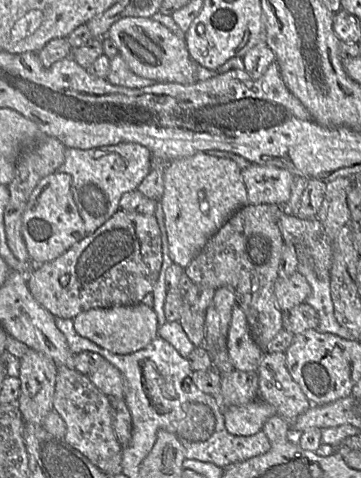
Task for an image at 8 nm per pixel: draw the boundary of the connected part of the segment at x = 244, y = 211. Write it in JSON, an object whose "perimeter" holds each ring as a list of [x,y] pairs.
{"perimeter":[[[258,204],[258,205],[246,205],[236,211],[230,219],[211,237],[211,239],[207,242],[205,247],[201,250],[201,252],[184,268],[184,274],[192,281],[193,284],[205,287],[211,287],[214,289],[219,289],[222,287],[227,287],[231,289],[236,295],[236,305],[240,307],[247,318],[247,323],[249,325],[251,336],[257,346],[264,352],[267,349],[267,346],[271,342],[271,340],[275,337],[275,335],[282,329],[282,313],[278,306],[276,305],[276,298],[274,287],[275,283],[278,279],[278,268],[282,255],[283,248],[285,246],[283,237],[278,227],[278,219],[281,214],[281,206],[278,205],[270,205],[270,204]]]}

